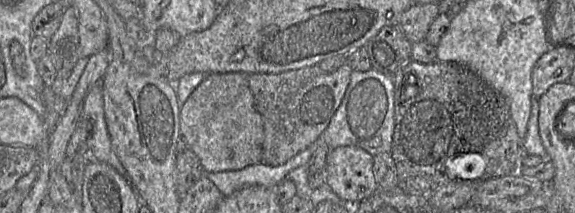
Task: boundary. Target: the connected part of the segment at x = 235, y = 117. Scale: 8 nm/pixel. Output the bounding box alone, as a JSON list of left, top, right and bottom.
[179,73,263,173]

